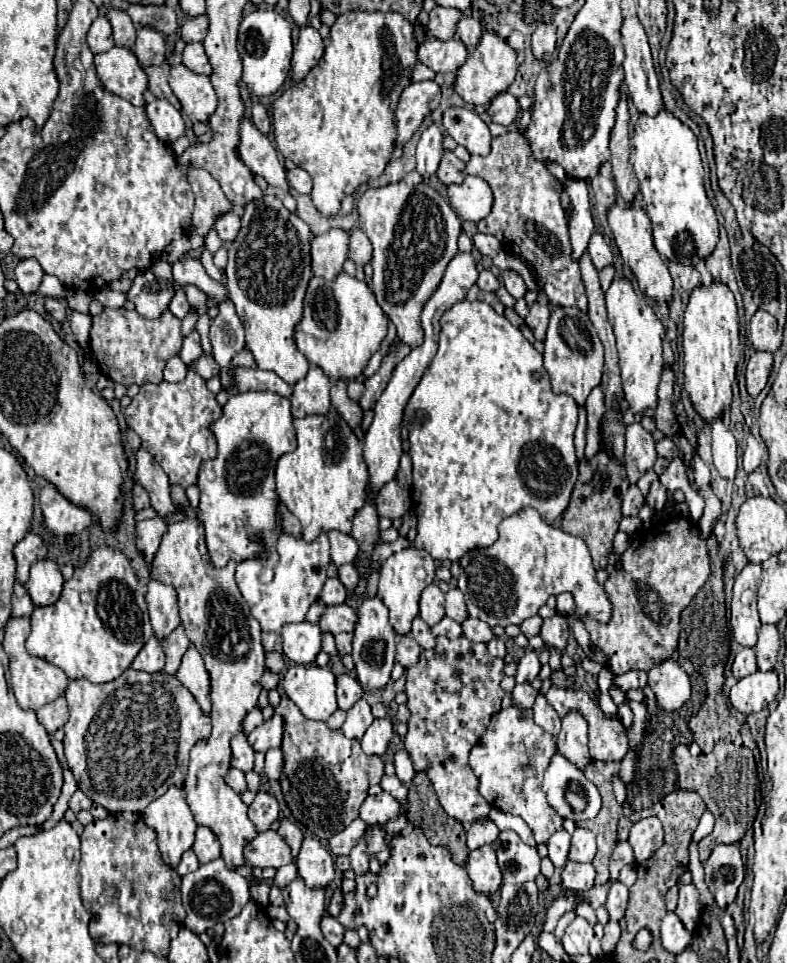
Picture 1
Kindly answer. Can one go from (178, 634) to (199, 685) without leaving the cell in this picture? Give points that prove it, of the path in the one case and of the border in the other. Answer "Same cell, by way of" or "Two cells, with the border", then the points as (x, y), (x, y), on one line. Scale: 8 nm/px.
Two cells, with the border (175, 674), (177, 669), (179, 669), (179, 665), (181, 665), (183, 655), (187, 652), (187, 649), (190, 649), (192, 644)

